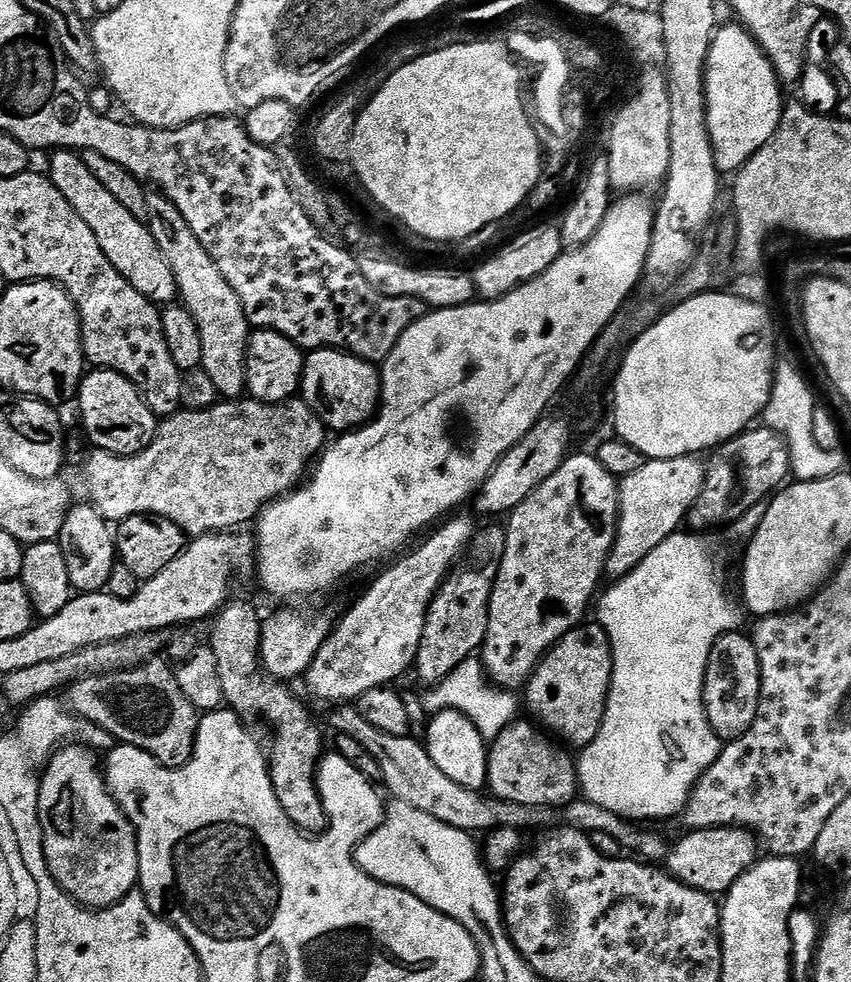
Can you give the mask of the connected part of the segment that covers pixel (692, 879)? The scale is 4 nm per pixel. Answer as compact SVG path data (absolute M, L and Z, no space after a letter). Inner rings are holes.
M697 828L683 834L685 836L677 844L671 845L666 871L694 890L723 894L758 859L757 837L746 828Z

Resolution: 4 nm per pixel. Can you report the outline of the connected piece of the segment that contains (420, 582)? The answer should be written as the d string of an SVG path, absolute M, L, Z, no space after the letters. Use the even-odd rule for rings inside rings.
M456 514L445 519L431 533L433 536L429 540L421 539L411 551L401 555L395 561L397 564L393 568L386 569L365 590L364 597L341 620L335 621L332 633L326 638L326 642L322 642L314 662L306 673L308 688L318 699L325 700L326 703L332 704L331 706L359 701L362 694L375 688L391 685L396 682L392 680L398 679L407 668L409 671L415 665L418 646L422 642L424 619L428 613L430 602L436 597L436 591L444 585L444 579L447 578L449 572L456 567L458 561L468 551L472 537L478 531L478 524L475 524L470 517L460 515L464 514Z

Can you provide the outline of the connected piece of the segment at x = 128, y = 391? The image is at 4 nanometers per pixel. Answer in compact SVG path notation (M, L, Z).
M92 370L80 381L78 405L80 416L84 419L84 428L88 431L88 440L93 449L112 452L116 456L137 456L144 448L149 448L156 437L158 417L150 410L150 406L140 396L140 392L125 376L107 370Z

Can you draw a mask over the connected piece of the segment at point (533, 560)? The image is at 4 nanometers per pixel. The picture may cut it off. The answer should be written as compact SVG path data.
M572 454L554 474L550 474L550 478L546 478L546 482L542 482L542 486L538 486L538 490L534 490L534 494L530 494L530 498L526 498L526 502L515 508L507 520L506 554L502 554L502 566L490 594L490 622L482 649L482 663L488 679L496 687L520 690L527 685L545 654L567 632L579 628L587 617L584 615L588 607L591 604L593 607L594 597L601 587L600 579L606 576L604 567L608 551L614 546L620 521L620 485L617 477L610 475L595 455Z

